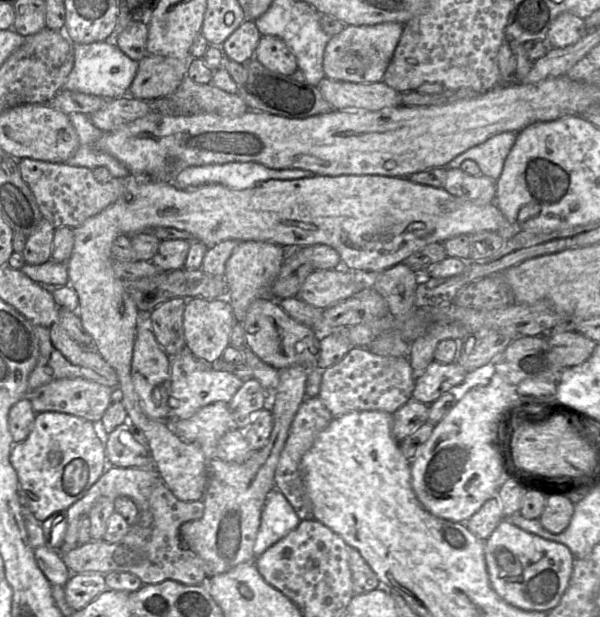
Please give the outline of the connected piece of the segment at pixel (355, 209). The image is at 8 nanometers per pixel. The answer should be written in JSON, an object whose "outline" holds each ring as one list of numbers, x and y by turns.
{"outline":[[339,175,339,176,313,176,310,178,303,178,303,179,296,179,296,180,269,180,264,183,261,183,253,188,245,189,245,190,234,190,232,188,226,187,222,184,218,183,210,183,205,184,196,188,188,188,183,189,177,187,174,182,161,182,161,181,154,181,150,178,142,178,139,181,129,181,127,185,127,191,123,194,123,196,105,208,100,213,88,218,80,227,75,228,75,238,74,238,74,246,72,253,67,261,67,269,68,269,68,283,71,287,73,287,79,298,79,308,77,311,77,315,79,316,82,325,85,331,91,336,93,339,93,347,94,349,102,356,102,358,115,370,118,378,118,388,122,392,122,403,124,408,127,412,128,422,132,423,141,431,143,432,144,436,146,437,152,457,153,457,153,464,156,467,157,471,159,472,160,478,165,482,167,487,173,492,173,494,181,501,185,502,192,502,203,499,206,485,208,482,208,463,209,460,205,457,203,451,201,450,200,446,193,442,186,442,172,433,169,428,167,427,166,423,163,421,155,420,148,417,142,408,140,407,138,395,134,389,134,384,131,378,131,363,132,363,132,355,133,355,133,347,137,329,139,327,139,310,137,309,136,304,127,293,123,285,123,279,121,279,113,270,112,260,113,255,111,252,111,246,113,241,119,235,128,235,132,236,137,233,150,231,156,227,173,227,179,230,186,231,190,233,196,241,202,242,205,244,209,249,212,248,217,243,227,240,227,239,234,239,237,241,264,241,264,242,271,242,278,244,280,246,313,246,324,244,334,248,340,255,341,258,341,266,355,271,355,272,366,272,375,274,381,272,385,269,388,269,394,265,397,265,403,262,407,257,412,255,414,252,420,250,421,248,425,247,428,244,439,242,444,243,446,240,453,238,460,234,467,234,471,235,474,233,482,232,482,231,491,231,501,234,505,239,512,237,515,233,516,228,512,224,510,224,501,210,498,208,496,202,486,204,486,205,478,205,475,204,467,199,455,196,450,194,444,188,438,188,434,186,428,186,423,184,418,184,412,182,407,177,390,177,390,176,382,176,382,175]]}

